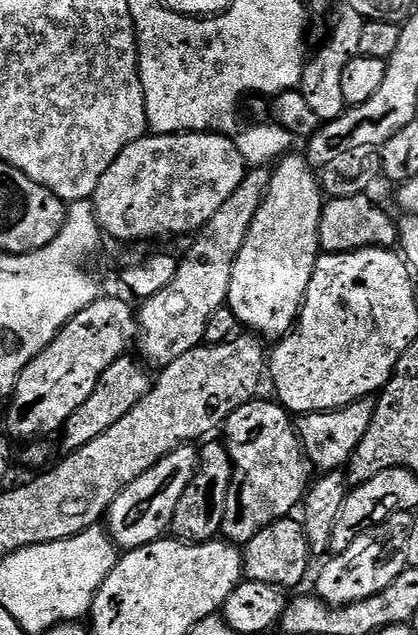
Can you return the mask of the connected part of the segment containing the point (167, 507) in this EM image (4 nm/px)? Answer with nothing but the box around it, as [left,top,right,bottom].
[105,447,199,549]

